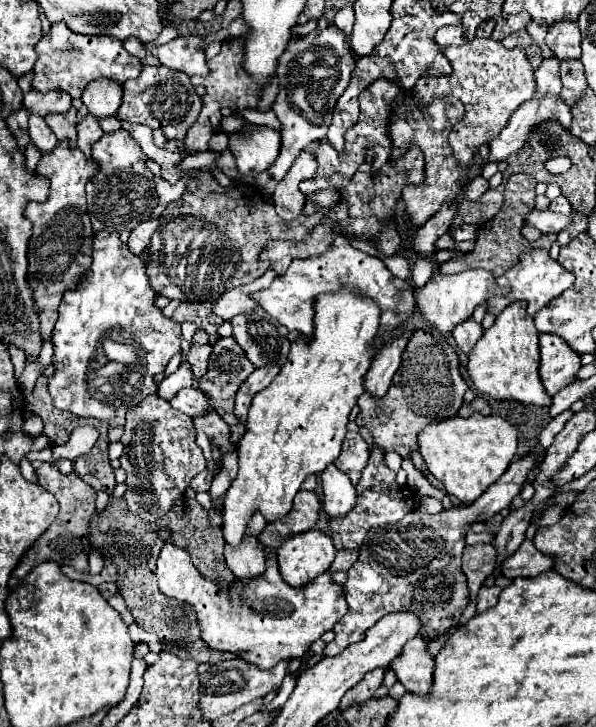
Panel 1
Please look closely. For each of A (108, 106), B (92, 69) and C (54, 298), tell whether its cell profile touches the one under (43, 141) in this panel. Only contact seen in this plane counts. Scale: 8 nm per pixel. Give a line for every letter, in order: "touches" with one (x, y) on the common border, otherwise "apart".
A: apart
B: apart
C: touches (51, 150)

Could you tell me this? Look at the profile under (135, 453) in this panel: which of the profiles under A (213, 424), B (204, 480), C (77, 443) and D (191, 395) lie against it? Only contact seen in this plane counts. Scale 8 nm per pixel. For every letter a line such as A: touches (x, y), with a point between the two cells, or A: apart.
A: touches (198, 445)
B: touches (196, 475)
C: apart
D: touches (179, 410)

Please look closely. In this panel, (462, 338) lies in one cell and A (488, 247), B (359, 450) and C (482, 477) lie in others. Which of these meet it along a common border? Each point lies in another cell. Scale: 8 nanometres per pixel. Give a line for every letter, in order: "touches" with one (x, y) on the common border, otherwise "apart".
A: apart
B: apart
C: apart

